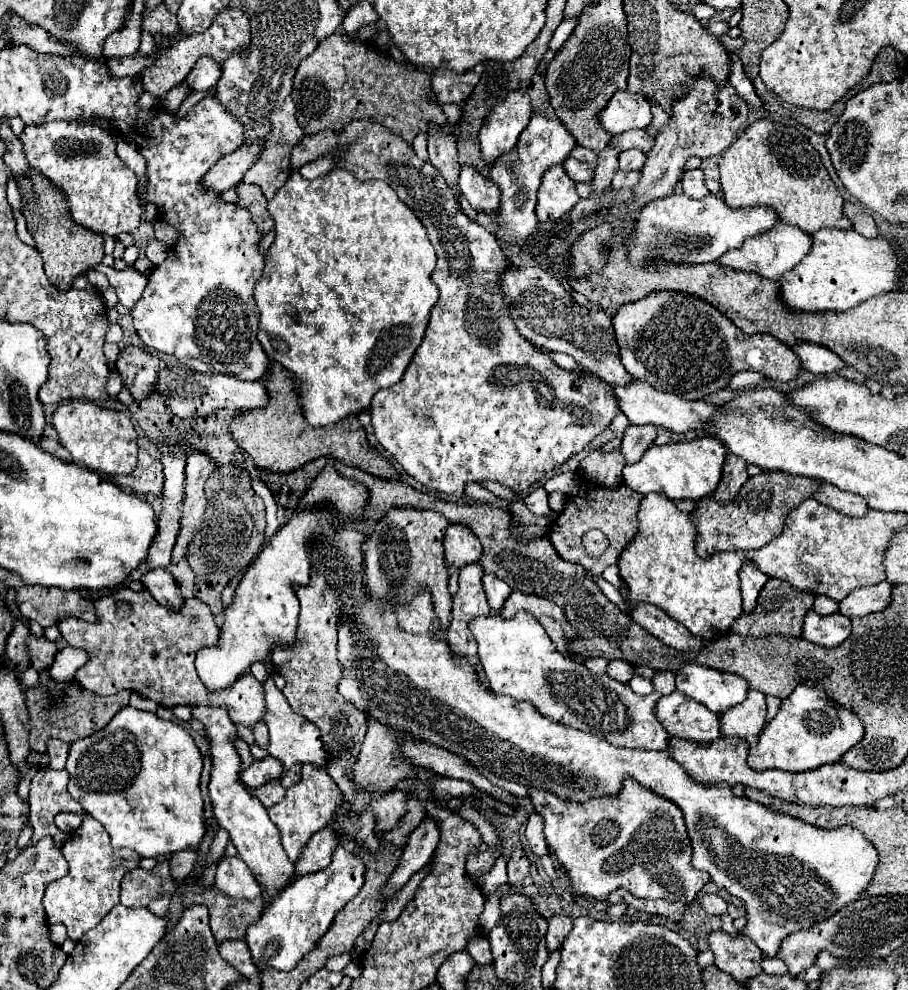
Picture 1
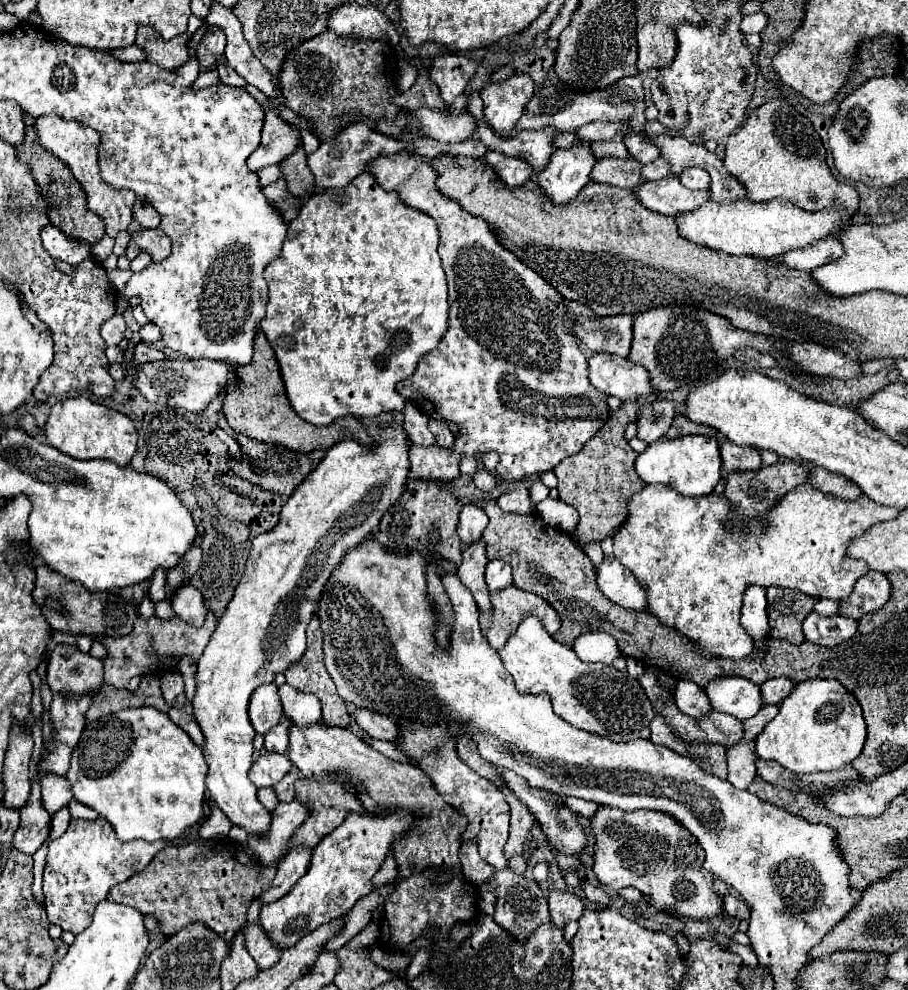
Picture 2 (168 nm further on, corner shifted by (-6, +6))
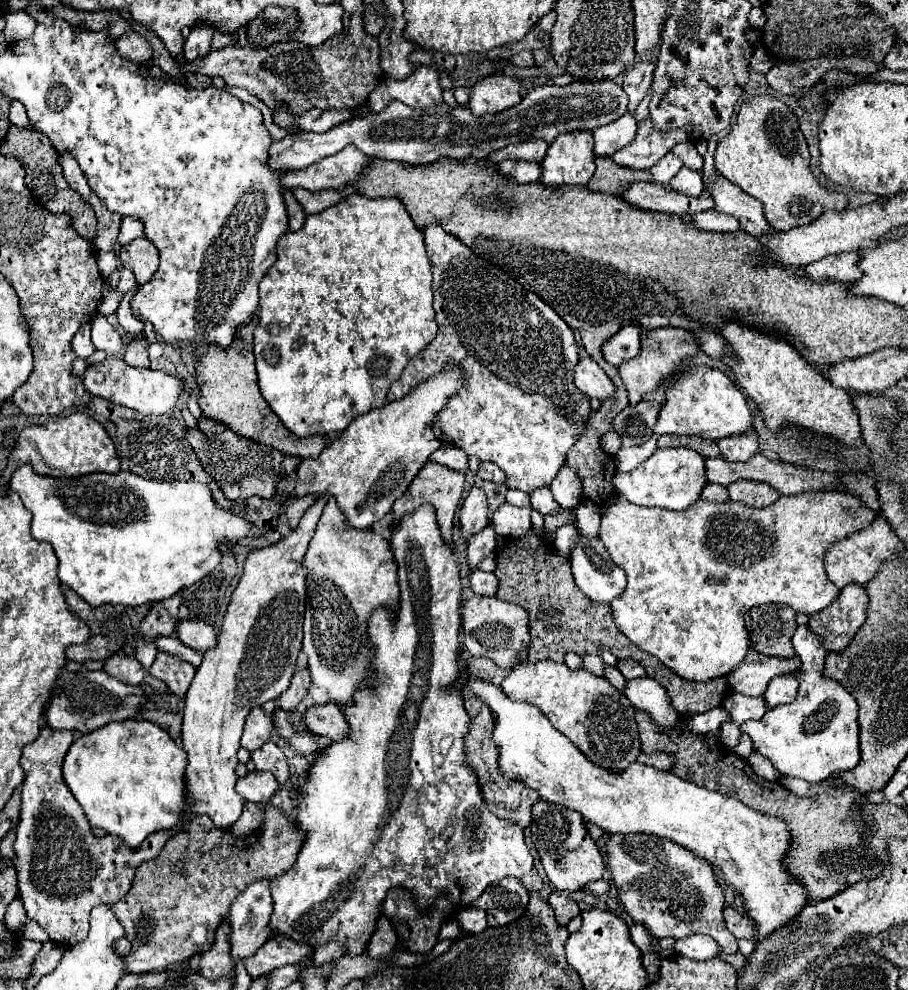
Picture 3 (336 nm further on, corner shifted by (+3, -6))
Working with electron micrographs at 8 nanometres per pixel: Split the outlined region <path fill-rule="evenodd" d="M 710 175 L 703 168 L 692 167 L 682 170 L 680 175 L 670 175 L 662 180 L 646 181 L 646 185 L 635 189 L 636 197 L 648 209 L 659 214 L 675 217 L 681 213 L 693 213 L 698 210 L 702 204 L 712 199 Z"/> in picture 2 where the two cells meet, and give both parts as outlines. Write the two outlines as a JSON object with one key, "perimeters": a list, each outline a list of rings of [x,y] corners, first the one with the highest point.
{"perimeters":[[[[692,167],[682,170],[680,175],[677,175],[681,184],[690,190],[707,190],[709,189],[711,179],[710,175],[703,168]]],[[[670,175],[668,178],[662,180],[646,181],[646,185],[635,189],[636,197],[648,209],[659,214],[675,217],[681,213],[693,213],[693,210],[698,210],[702,204],[712,199],[711,190],[690,190],[681,184],[677,175]]]]}

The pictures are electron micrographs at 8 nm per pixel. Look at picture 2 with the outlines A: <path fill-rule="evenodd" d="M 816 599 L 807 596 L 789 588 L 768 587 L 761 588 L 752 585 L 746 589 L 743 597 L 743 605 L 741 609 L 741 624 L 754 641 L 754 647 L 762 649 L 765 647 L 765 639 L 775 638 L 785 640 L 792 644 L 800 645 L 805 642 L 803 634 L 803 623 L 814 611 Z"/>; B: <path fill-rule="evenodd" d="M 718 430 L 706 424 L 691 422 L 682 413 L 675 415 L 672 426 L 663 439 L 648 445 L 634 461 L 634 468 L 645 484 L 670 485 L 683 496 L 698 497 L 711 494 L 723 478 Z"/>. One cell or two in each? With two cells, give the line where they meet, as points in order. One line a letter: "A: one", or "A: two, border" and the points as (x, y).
A: two, border (766, 589), (765, 616), (768, 623), (769, 637)
B: two, border (717, 437), (688, 434), (672, 439), (664, 438)

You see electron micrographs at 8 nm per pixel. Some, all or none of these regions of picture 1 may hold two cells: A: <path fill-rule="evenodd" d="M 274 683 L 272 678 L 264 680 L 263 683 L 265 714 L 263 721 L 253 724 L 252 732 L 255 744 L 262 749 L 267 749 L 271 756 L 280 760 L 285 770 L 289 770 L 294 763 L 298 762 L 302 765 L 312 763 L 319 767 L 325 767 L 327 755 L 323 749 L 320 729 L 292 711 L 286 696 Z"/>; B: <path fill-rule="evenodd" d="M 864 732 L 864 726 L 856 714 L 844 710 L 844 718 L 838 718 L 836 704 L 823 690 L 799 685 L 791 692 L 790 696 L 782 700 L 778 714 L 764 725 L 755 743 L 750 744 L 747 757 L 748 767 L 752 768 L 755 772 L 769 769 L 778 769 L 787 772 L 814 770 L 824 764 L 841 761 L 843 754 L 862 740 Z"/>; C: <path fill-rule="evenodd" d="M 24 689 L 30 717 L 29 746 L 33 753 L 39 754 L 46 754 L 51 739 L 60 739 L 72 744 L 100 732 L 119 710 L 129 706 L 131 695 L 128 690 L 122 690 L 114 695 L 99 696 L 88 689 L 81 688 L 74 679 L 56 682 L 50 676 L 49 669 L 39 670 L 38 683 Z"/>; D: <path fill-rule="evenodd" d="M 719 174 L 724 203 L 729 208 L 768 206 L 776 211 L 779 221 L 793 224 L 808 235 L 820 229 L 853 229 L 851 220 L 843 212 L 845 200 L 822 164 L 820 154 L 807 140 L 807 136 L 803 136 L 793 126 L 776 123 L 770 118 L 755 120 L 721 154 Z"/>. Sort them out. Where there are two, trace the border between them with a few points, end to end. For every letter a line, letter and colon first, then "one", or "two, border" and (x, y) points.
A: two, border (263, 720), (268, 731), (267, 749)
B: one
C: one
D: one

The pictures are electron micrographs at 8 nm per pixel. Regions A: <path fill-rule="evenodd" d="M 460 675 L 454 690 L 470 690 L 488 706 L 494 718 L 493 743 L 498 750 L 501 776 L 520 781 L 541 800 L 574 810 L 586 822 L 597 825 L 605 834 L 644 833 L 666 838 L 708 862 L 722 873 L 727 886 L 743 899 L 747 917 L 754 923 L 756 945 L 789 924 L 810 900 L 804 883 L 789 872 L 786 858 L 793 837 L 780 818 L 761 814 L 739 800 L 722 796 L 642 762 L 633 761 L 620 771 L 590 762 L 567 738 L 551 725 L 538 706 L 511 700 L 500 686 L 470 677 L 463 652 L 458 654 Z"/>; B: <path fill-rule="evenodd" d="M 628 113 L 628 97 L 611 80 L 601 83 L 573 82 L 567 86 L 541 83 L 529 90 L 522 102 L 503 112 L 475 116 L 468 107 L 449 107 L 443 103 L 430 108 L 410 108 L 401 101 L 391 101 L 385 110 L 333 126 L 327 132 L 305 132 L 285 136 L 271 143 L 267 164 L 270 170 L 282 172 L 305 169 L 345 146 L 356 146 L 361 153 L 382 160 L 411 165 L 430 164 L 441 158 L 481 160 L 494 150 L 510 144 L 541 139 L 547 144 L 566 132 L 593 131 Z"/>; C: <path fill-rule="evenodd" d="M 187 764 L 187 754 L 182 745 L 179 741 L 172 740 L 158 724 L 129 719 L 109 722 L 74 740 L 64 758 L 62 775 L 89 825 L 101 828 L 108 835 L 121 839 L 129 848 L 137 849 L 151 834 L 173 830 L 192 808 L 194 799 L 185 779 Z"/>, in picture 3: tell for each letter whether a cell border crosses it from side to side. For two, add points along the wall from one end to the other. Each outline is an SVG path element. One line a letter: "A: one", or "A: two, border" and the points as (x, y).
A: one
B: one
C: one

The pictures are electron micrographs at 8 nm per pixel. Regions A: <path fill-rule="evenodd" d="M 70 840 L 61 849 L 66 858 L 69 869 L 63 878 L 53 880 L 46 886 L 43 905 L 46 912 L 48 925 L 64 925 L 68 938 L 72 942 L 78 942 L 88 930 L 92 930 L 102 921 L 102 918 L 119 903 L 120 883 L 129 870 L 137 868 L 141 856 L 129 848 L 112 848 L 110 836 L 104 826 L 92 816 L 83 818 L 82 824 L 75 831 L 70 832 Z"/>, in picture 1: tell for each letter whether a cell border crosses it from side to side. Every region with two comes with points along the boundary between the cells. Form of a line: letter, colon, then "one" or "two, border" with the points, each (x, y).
A: one

